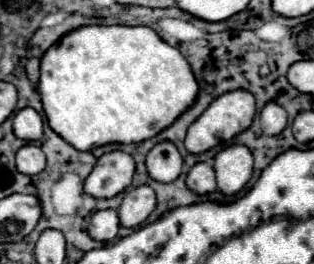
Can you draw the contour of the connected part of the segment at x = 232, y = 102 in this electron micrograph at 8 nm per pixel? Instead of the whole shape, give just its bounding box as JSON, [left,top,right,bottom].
[185,89,255,153]

